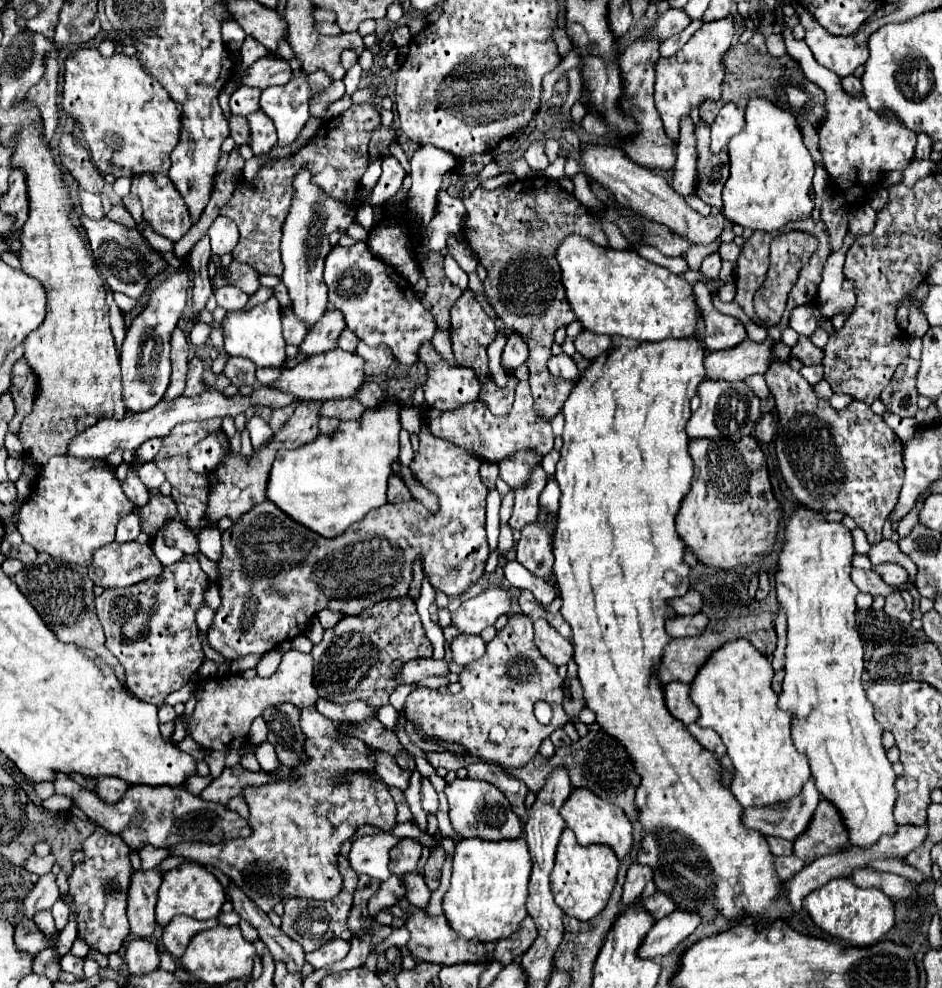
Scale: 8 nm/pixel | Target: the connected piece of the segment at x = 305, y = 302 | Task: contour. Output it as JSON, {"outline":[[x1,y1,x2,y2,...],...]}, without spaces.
{"outline":[[302,167,294,175,294,199,290,213,282,225,282,281,292,297,294,313,310,325,314,325,316,319,324,315,324,307,328,303,328,289,322,279,324,261,332,249,328,235,334,231,346,231,354,219,356,211,352,207,326,195,316,183,312,183,312,171]]}

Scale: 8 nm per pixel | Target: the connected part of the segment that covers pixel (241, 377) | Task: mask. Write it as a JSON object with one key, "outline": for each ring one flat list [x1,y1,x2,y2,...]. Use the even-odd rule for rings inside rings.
{"outline":[[228,357,228,365,224,369,224,375,232,383,256,383,256,367,246,359]]}

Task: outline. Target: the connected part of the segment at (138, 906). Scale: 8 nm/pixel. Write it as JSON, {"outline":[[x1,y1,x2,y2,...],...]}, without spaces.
{"outline":[[158,869,138,871,132,875,132,891,128,891,128,919,132,933,140,939,148,939,156,927,154,907,160,883,162,873]]}

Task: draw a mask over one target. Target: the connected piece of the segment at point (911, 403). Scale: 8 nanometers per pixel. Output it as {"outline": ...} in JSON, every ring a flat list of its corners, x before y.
{"outline":[[912,357,904,359,904,363,900,363,888,387,880,395,886,409,900,417,914,417,914,413,918,411,918,405,916,405,918,401,918,391,916,391,918,365,920,363]]}

